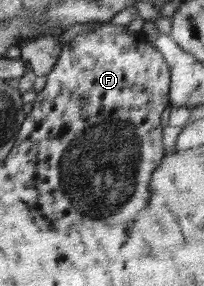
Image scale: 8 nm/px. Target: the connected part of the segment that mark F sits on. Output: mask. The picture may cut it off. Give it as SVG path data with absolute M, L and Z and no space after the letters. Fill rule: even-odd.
M103 22L99 26L89 31L88 33L82 32L81 34L75 36L75 38L64 44L61 48L61 54L59 54L59 60L55 62L54 69L47 74L46 85L39 93L37 93L37 98L33 101L33 107L31 112L27 115L27 118L22 123L21 132L18 134L18 143L20 145L23 140L29 138L31 140L31 146L34 142L46 143L46 139L50 140L50 144L43 146L46 148L41 155L39 155L36 160L36 172L35 176L37 177L39 183L48 183L51 187L51 194L55 197L52 207L53 212L57 215L57 218L54 221L51 221L53 225L49 227L51 231L55 231L55 234L61 233L61 235L68 234L69 238L66 241L60 240L59 242L67 247L65 252L64 263L71 267L73 266L77 270L87 269L88 265L93 265L97 263L96 261L103 262L104 260L109 260L113 263L116 260L123 263L123 258L119 254L121 250L121 244L125 242L125 228L127 224L131 224L131 216L137 216L137 212L147 204L147 198L149 198L149 190L147 190L147 184L149 184L149 176L151 172L157 169L161 164L161 159L164 158L166 153L163 149L162 144L162 131L164 127L165 118L168 113L169 107L169 92L170 92L170 78L171 71L169 71L169 64L165 61L163 54L153 48L153 46L145 39L142 33L136 34L127 34L125 32L125 26L114 25L110 22Z

